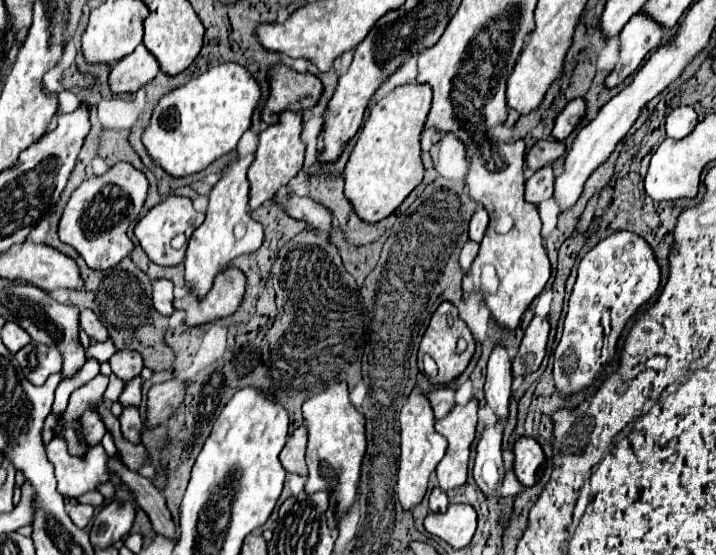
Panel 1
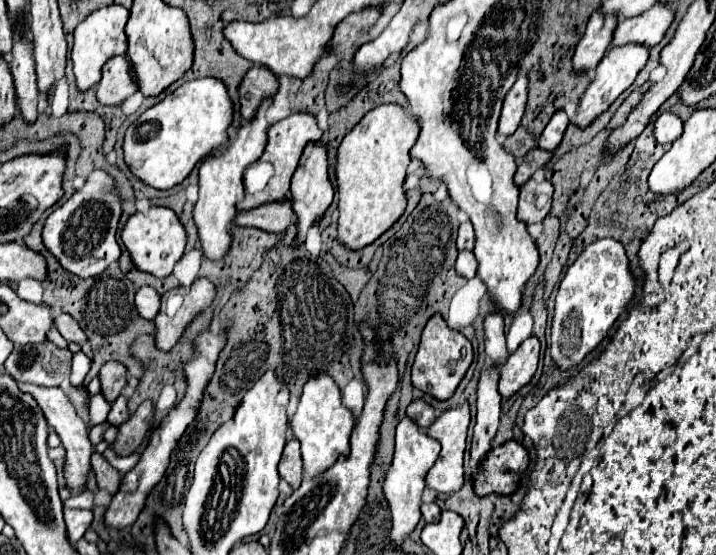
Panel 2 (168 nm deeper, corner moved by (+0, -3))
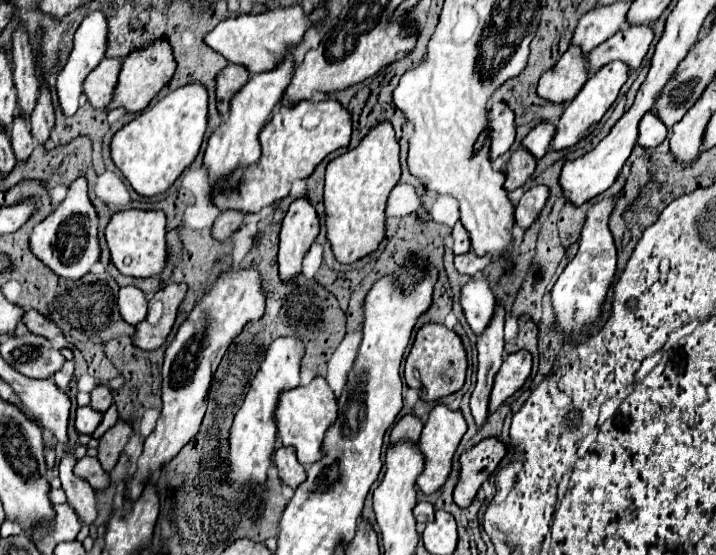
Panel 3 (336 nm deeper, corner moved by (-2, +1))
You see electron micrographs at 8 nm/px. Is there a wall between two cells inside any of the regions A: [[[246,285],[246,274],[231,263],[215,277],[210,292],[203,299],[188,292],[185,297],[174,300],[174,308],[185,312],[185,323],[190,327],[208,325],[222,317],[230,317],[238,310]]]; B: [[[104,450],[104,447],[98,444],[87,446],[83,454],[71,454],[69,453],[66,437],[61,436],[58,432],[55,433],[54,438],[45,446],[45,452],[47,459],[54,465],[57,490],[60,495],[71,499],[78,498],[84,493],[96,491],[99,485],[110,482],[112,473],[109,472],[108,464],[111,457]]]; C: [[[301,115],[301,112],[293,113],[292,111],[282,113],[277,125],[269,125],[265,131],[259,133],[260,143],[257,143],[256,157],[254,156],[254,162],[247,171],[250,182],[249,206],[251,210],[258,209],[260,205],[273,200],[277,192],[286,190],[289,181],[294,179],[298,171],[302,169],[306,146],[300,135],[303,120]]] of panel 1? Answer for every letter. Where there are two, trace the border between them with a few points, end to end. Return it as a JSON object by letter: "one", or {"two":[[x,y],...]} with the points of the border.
{"A":"one","B":"one","C":"one"}

